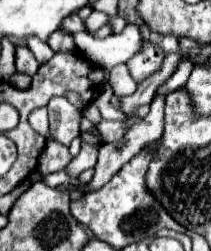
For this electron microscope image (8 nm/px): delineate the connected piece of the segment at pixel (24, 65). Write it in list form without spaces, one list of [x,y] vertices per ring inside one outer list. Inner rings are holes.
[[[16,47],[16,71],[34,76],[40,65],[36,62],[33,53],[27,47]]]

